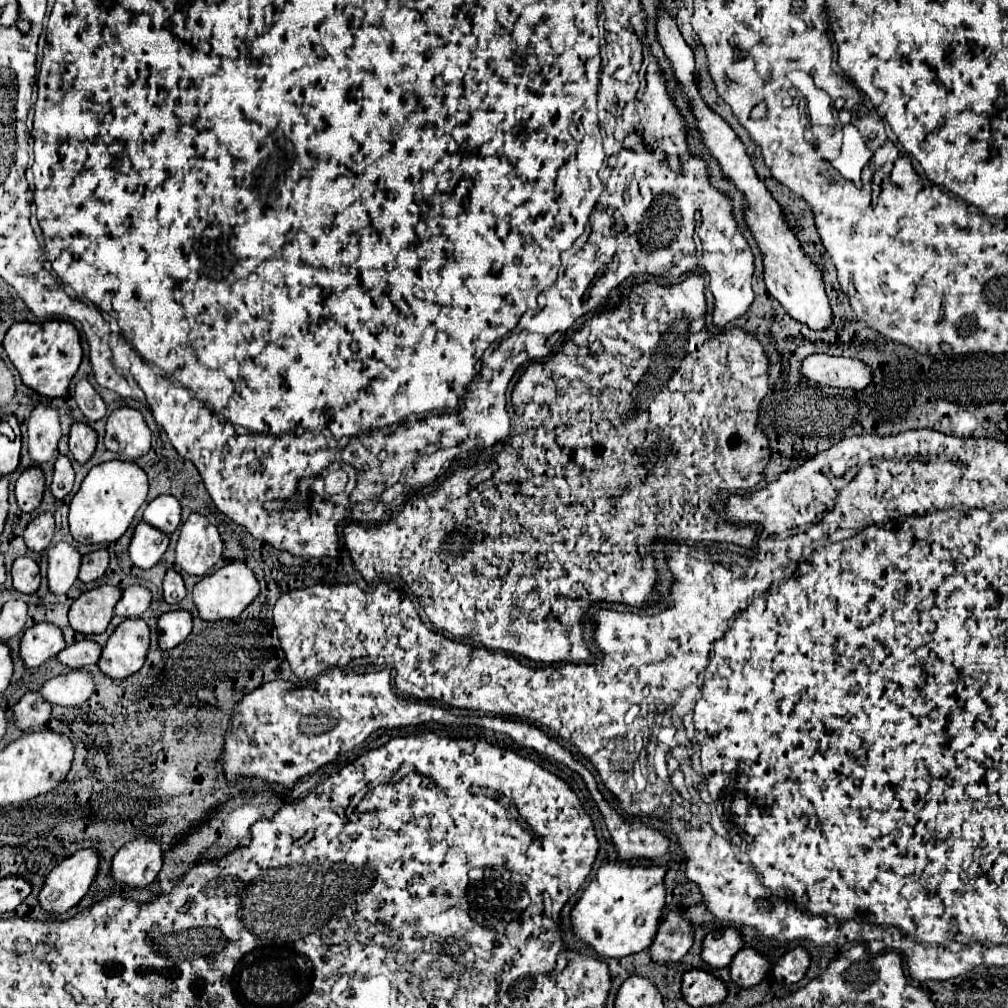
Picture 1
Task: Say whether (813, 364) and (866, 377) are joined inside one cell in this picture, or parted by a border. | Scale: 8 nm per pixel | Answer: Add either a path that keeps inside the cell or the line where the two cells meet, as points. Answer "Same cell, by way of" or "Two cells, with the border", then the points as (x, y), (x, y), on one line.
Same cell, by way of (830, 367)

